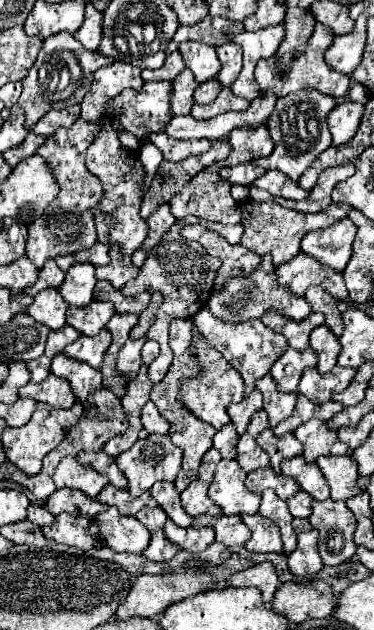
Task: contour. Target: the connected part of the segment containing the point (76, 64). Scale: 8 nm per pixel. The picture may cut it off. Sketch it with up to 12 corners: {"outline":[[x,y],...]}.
{"outline":[[70,33],[44,39],[22,79],[26,129],[80,103],[114,63]]}

